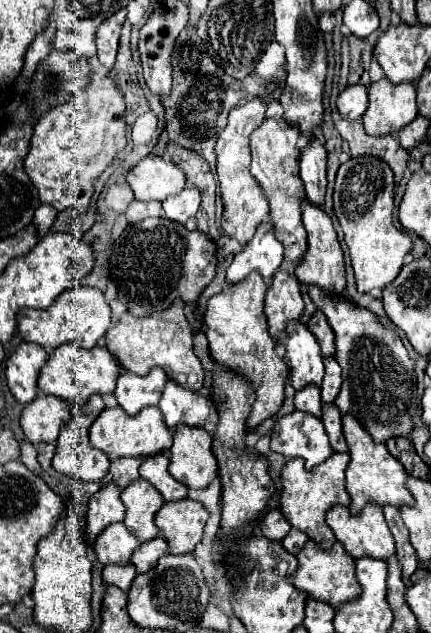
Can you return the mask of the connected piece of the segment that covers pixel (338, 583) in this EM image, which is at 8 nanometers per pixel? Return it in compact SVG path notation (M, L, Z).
M309 540L307 546L303 546L303 550L299 550L295 558L297 558L297 570L289 580L295 588L307 592L309 596L337 608L343 602L355 600L357 598L355 594L361 592L355 580L355 560L347 554L347 550L343 550L339 542L335 542L331 550L323 550L315 540Z

